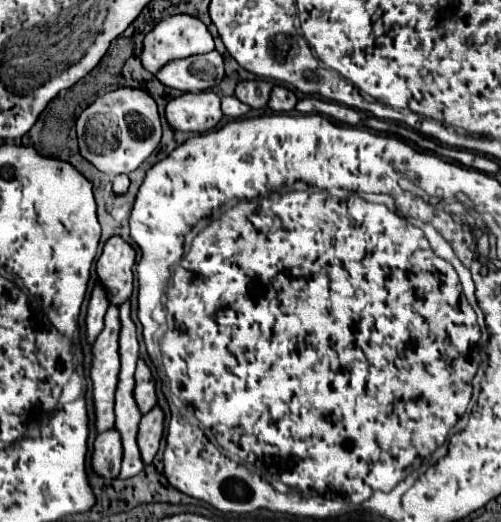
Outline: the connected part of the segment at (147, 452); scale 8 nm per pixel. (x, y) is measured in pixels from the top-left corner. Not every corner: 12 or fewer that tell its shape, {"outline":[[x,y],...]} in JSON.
{"outline":[[154,407],[142,417],[138,447],[150,465],[162,439],[164,413]]}

